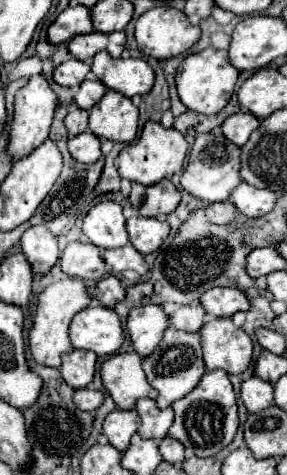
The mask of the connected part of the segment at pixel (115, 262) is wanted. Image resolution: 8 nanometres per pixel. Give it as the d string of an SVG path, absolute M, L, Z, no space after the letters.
M124 245L120 249L106 249L102 253L102 259L106 261L108 269L114 273L122 273L122 271L136 271L138 275L146 275L148 273L148 265L144 261L144 257L132 247L132 245Z

